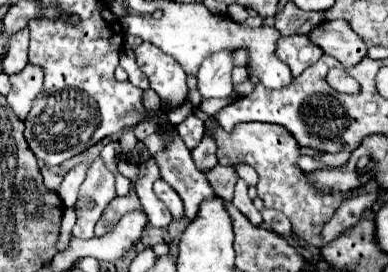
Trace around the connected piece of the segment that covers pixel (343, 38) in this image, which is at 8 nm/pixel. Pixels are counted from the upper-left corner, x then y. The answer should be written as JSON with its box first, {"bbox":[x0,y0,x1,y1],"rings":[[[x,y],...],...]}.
{"bbox":[307,19,367,67],"rings":[[[343,19],[321,23],[307,37],[345,67],[353,67],[367,55],[367,45]]]}

